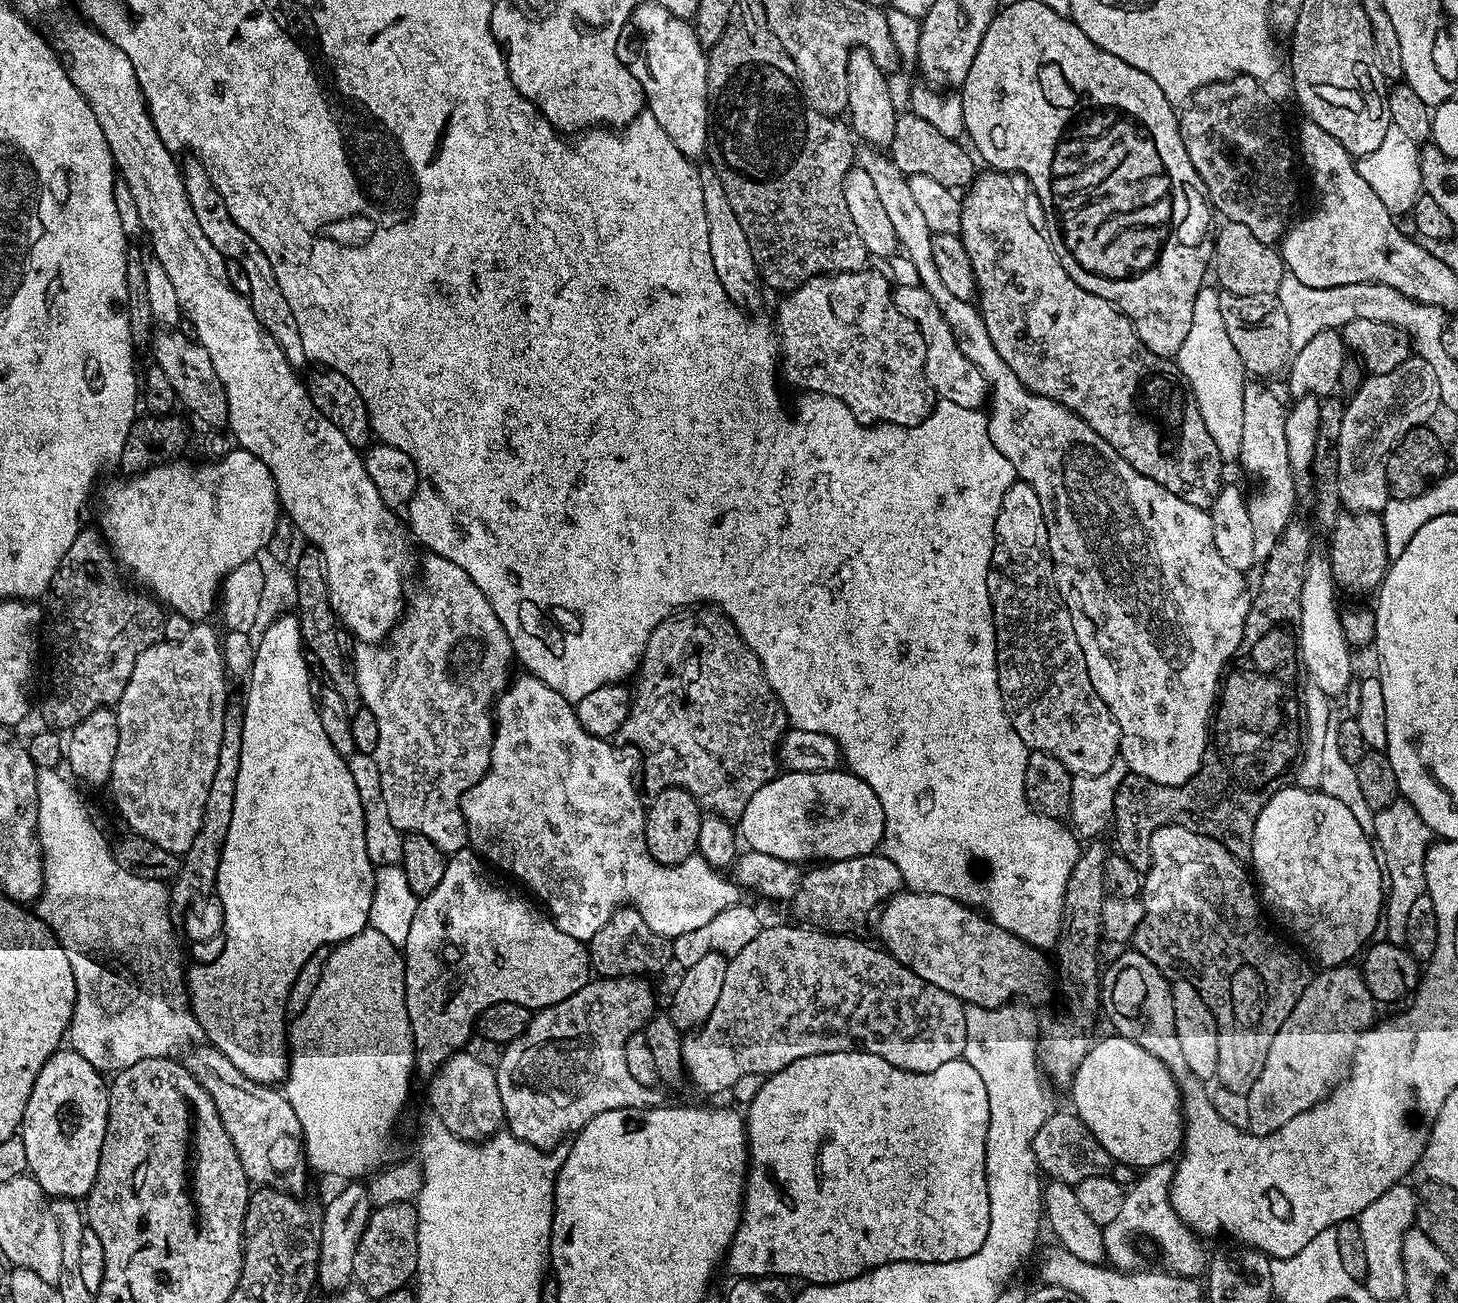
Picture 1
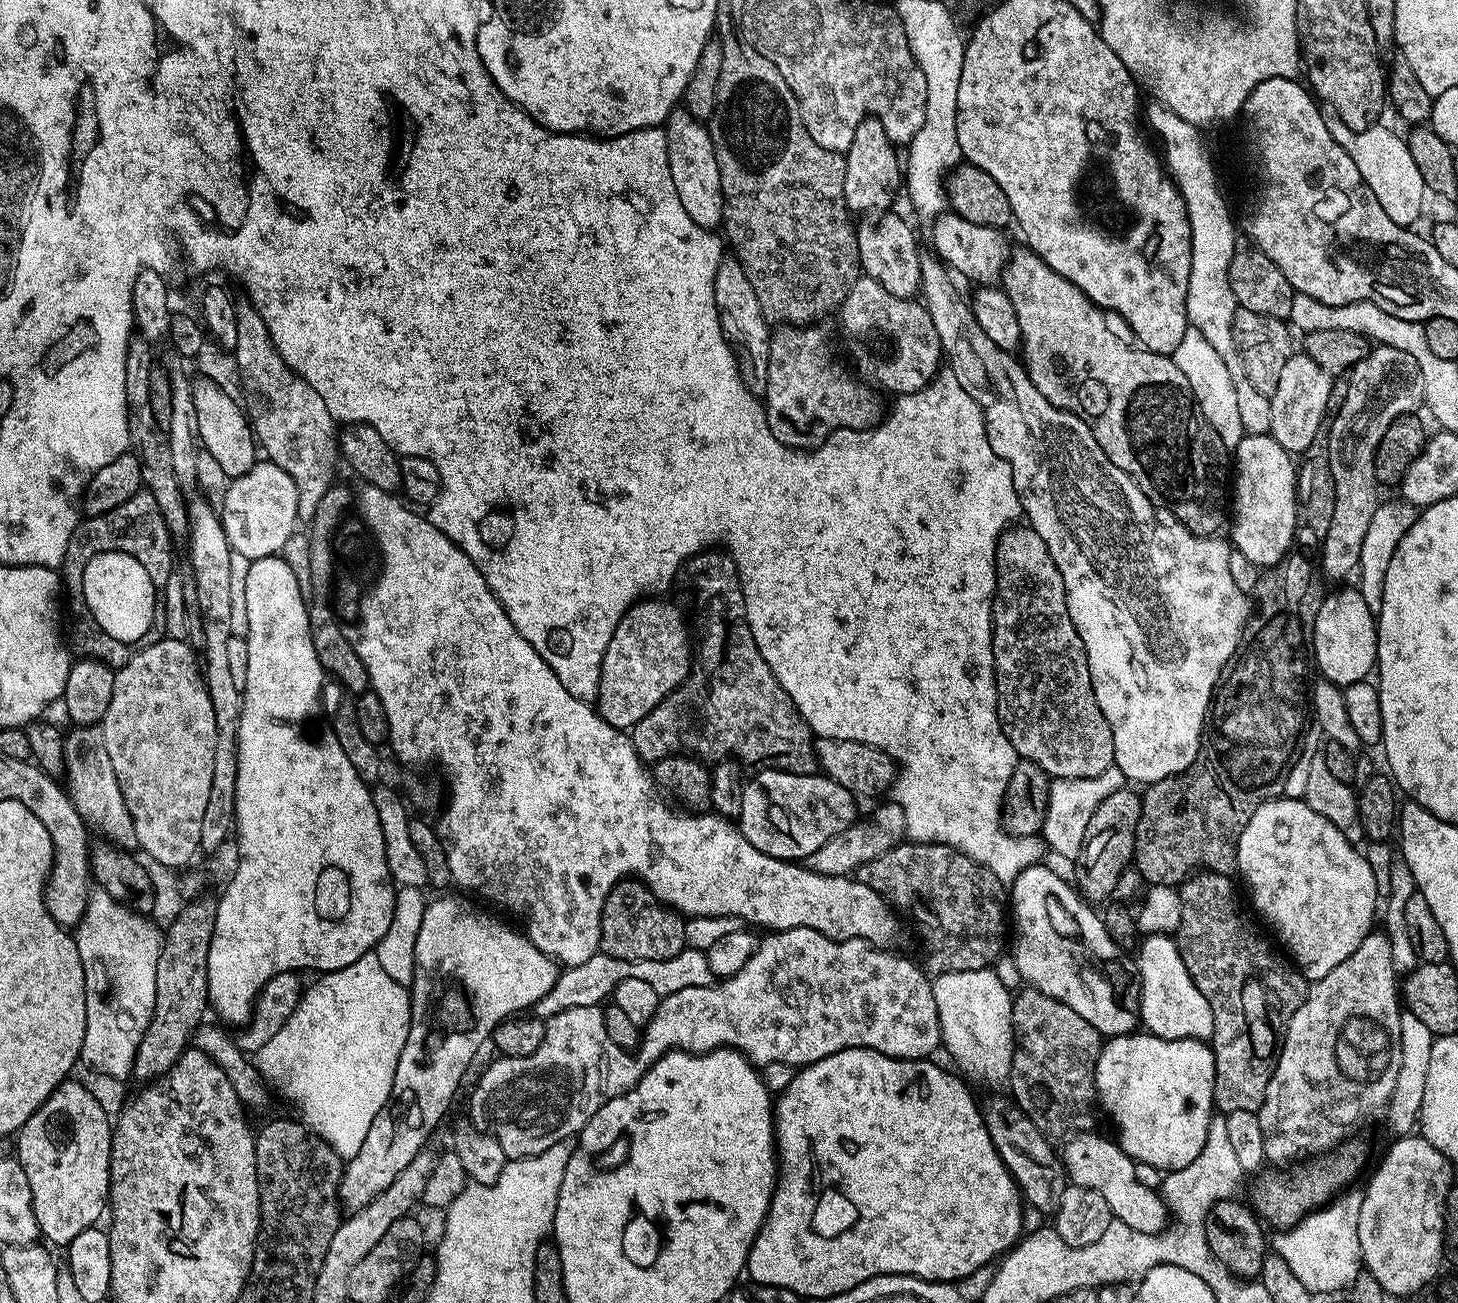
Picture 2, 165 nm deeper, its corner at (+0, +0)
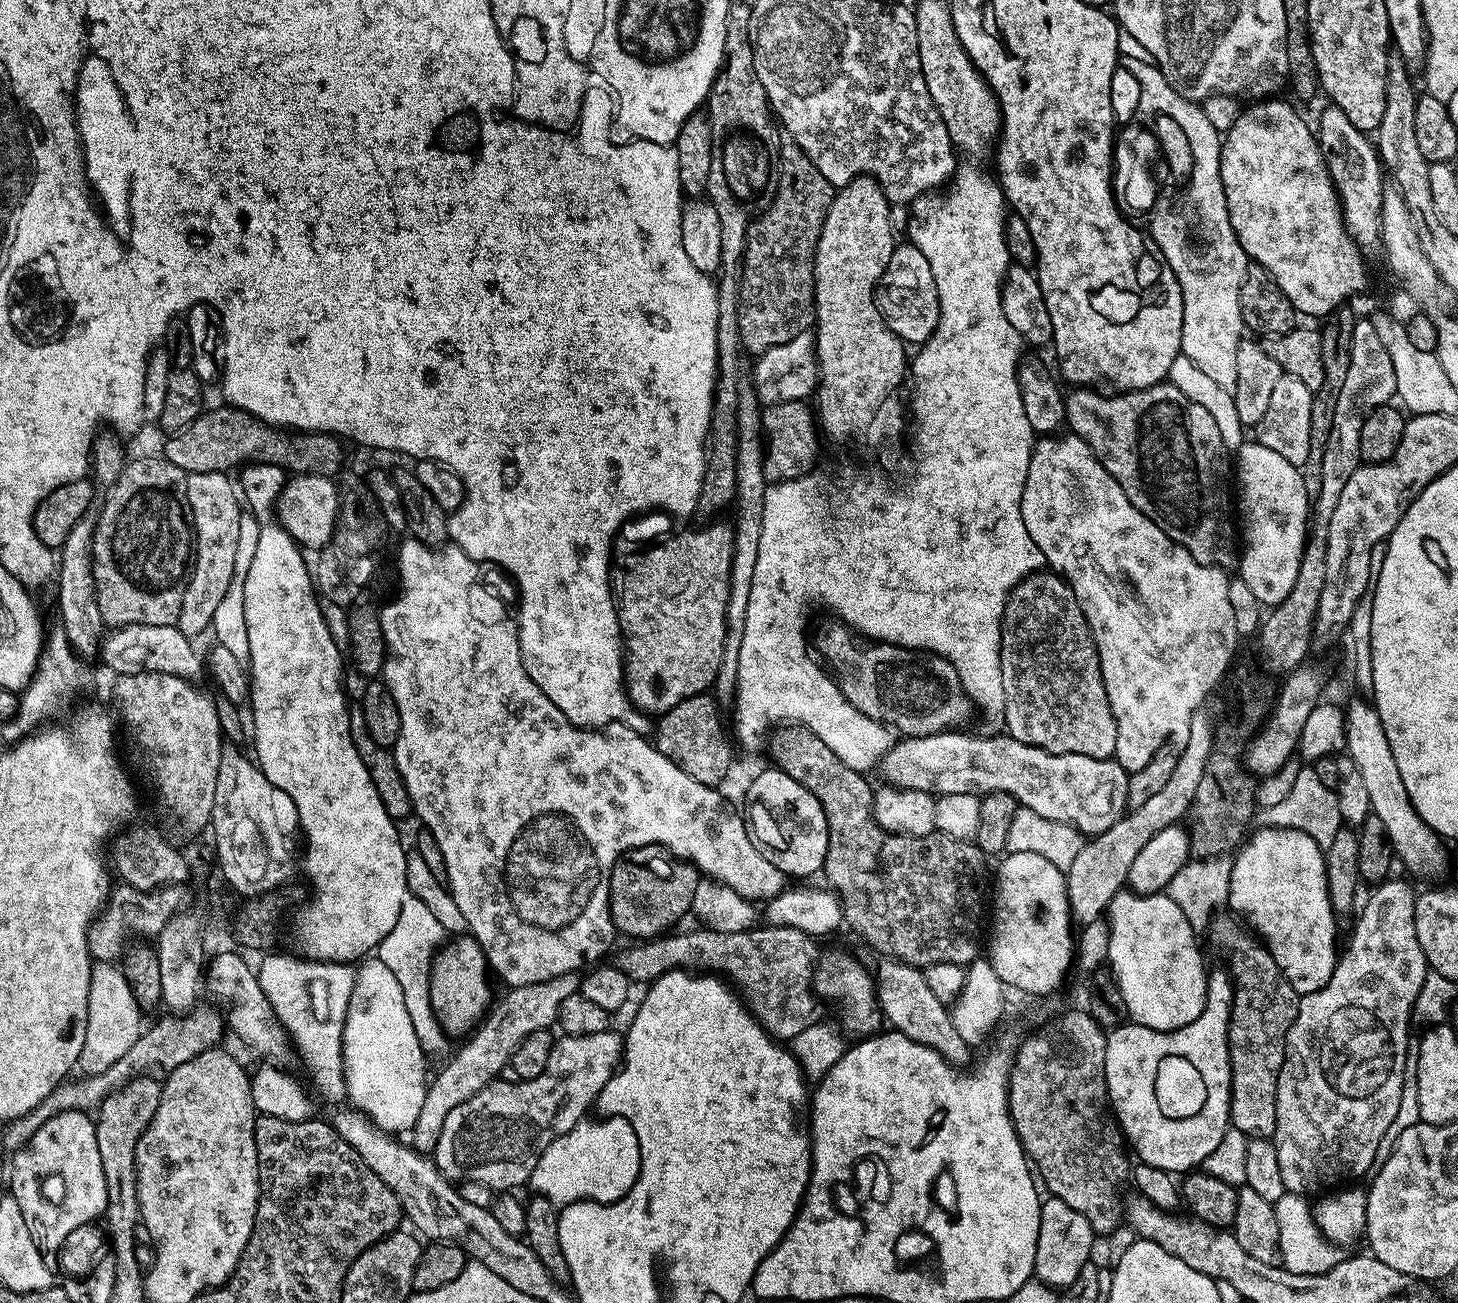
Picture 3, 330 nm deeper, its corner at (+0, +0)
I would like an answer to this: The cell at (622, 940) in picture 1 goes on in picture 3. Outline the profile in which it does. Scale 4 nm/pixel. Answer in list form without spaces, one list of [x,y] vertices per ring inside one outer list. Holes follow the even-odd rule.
[[[647,844],[641,848],[624,853],[616,859],[610,874],[608,887],[608,906],[612,916],[613,925],[621,937],[633,936],[636,942],[649,941],[655,937],[663,937],[669,930],[675,929],[678,918],[688,916],[692,911],[694,890],[698,890],[702,873],[699,868],[672,855],[667,848],[659,844]]]

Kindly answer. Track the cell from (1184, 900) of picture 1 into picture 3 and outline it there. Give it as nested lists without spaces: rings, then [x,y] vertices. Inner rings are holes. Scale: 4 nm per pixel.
[[[1217,915],[1210,925],[1212,944],[1220,948],[1221,954],[1228,959],[1226,968],[1232,981],[1228,1030],[1229,1066],[1232,1071],[1230,1124],[1249,1138],[1260,1136],[1269,1139],[1277,1128],[1276,1091],[1278,1074],[1285,1060],[1286,1038],[1300,1001],[1263,943],[1251,935],[1248,937],[1235,924],[1237,921],[1232,920]]]

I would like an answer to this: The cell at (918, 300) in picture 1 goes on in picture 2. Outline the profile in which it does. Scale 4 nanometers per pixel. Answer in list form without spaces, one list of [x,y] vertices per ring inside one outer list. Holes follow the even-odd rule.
[[[862,274],[840,304],[838,315],[843,330],[854,338],[866,335],[868,328],[876,328],[894,341],[894,352],[890,356],[880,356],[864,344],[855,348],[856,374],[867,387],[876,390],[882,388],[897,396],[916,393],[932,382],[934,371],[939,369],[938,364],[942,362],[942,353],[934,322],[930,322],[929,311],[921,301],[894,298],[878,282]]]

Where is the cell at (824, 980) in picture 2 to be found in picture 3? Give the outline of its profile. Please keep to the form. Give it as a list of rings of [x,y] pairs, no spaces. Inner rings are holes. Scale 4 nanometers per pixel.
[[[825,951],[815,964],[811,986],[821,1001],[829,1000],[836,1007],[836,1012],[840,1015],[839,1027],[845,1033],[853,1032],[856,1038],[867,1038],[881,1027],[882,1013],[876,997],[873,973],[869,969],[867,972],[850,953]]]

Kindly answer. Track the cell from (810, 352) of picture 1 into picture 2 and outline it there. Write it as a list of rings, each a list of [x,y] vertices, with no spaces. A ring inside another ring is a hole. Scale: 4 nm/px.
[[[796,326],[785,331],[788,332],[785,336],[776,334],[772,337],[766,386],[762,393],[764,399],[762,411],[768,418],[768,425],[774,438],[778,438],[778,442],[782,442],[782,446],[790,450],[819,449],[828,441],[830,434],[838,431],[839,428],[864,430],[875,425],[881,415],[880,404],[876,401],[877,393],[871,387],[862,386],[861,381],[852,376],[851,380],[848,376],[828,372],[828,360],[824,357],[824,336],[818,329],[819,327],[816,326]]]

